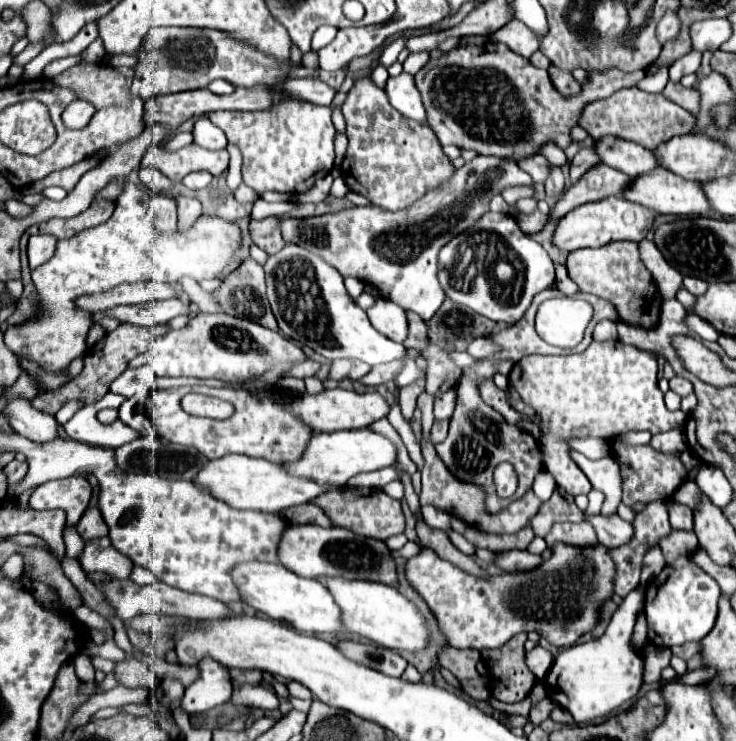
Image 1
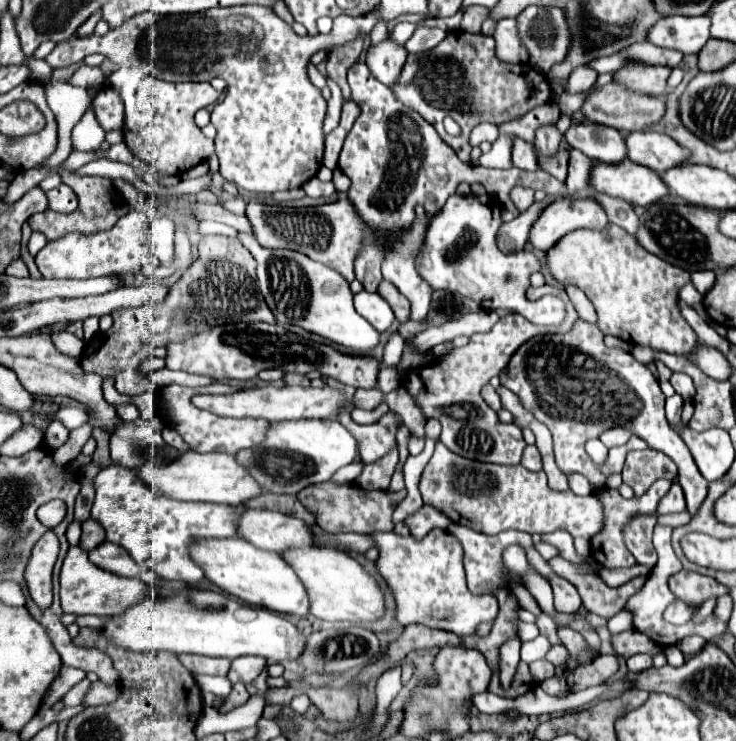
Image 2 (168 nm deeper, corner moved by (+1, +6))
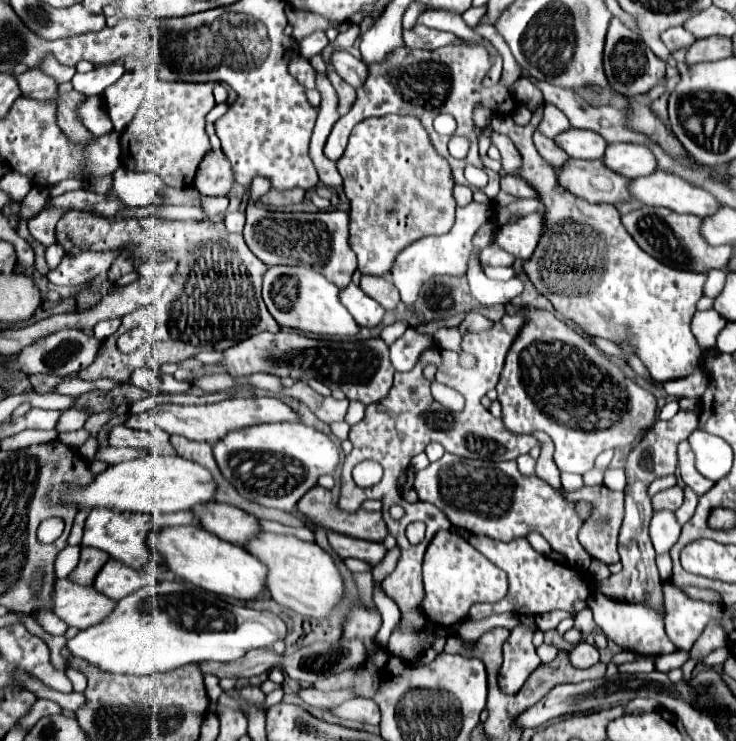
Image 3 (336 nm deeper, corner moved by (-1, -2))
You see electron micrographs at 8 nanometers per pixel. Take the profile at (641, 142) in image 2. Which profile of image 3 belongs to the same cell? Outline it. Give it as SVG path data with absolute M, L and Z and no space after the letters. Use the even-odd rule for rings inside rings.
M611 143L607 157L603 159L611 169L623 173L623 177L645 177L657 171L657 159L649 147L637 143Z

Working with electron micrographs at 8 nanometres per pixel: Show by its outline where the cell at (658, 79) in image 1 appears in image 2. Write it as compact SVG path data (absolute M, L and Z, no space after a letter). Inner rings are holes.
M671 15L653 29L649 29L649 43L661 45L667 49L679 49L685 55L699 53L701 47L707 43L709 35L709 17L685 17L685 15Z

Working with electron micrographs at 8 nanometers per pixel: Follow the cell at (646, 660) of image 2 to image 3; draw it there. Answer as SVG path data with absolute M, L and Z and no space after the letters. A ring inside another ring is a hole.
M639 657L637 661L633 663L623 663L619 665L619 671L621 673L647 673L647 671L653 671L653 659L651 657Z

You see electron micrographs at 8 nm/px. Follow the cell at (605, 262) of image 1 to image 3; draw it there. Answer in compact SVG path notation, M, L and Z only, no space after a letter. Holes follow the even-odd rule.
M544 103L532 113L529 125L515 125L509 115L491 117L491 127L497 133L505 133L517 145L523 157L523 169L519 169L519 177L527 177L539 193L543 193L545 205L545 233L535 249L535 255L525 261L525 273L531 283L543 293L555 309L567 319L575 321L587 335L603 337L613 343L629 345L635 355L643 361L653 381L669 381L685 377L699 369L699 357L703 357L695 335L691 333L691 319L695 315L695 303L703 295L703 283L707 279L705 273L687 273L681 269L671 269L651 255L647 255L627 233L621 223L621 215L615 205L591 205L567 189L563 189L555 177L555 169L537 153L533 145L533 133L539 125L544 111Z

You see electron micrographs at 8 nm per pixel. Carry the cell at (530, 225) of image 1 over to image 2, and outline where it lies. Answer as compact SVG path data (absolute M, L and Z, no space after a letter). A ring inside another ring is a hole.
M517 187L511 191L511 201L517 205L517 209L523 213L533 205L533 191L525 187Z

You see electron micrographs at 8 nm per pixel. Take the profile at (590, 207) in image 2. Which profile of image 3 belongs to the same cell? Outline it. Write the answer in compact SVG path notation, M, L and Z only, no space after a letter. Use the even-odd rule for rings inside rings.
M543 211L521 217L521 221L513 225L499 227L495 233L495 243L505 251L513 253L519 259L529 259L539 245L539 237L545 231L545 215Z

